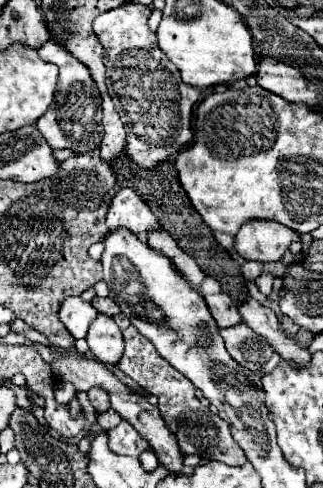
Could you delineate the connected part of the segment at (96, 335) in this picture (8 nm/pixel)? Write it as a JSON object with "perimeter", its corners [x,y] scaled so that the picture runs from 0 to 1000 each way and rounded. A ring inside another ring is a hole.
{"perimeter":[[[328,645],[297,650],[297,658],[272,674],[266,699],[297,736],[322,748],[359,748],[384,723],[378,678],[353,662],[353,654]]]}

